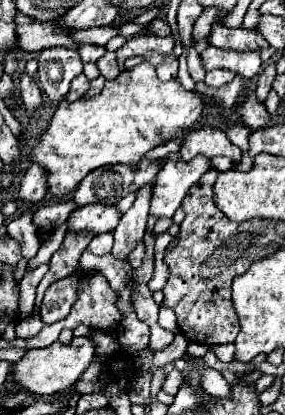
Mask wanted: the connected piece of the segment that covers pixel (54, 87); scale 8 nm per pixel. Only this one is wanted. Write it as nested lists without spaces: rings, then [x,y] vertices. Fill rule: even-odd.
[[[62,46],[46,48],[36,54],[38,66],[38,88],[50,102],[58,102],[70,90],[70,82],[82,74],[82,60],[78,50],[68,50]]]

